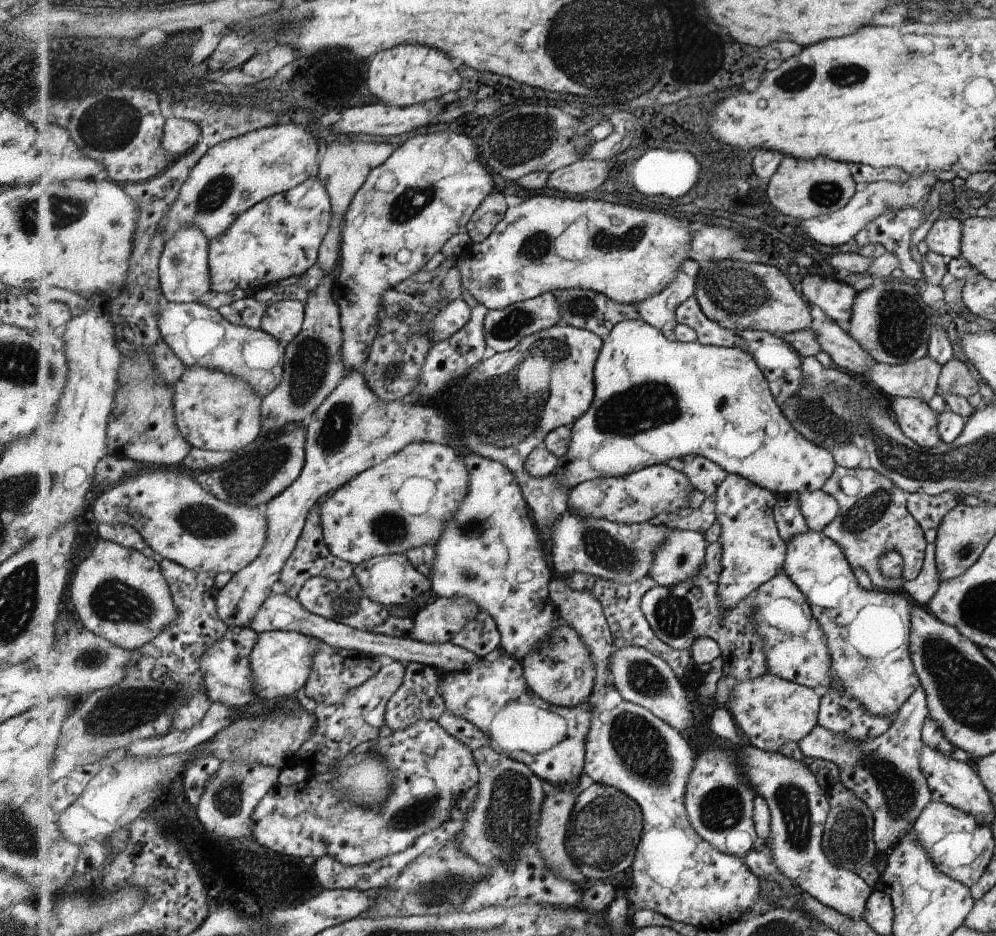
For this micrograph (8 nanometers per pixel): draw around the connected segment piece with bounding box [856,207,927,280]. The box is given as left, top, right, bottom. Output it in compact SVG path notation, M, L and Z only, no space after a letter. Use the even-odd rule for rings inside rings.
M912 207L901 211L888 211L863 228L856 237L856 242L859 247L877 244L880 248L882 245L882 252L897 260L898 268L904 277L917 280L922 278L922 275L910 258L909 238L924 224L927 224L924 215Z

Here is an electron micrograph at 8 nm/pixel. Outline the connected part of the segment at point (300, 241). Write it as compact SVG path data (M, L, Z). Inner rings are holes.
M319 176L308 178L304 184L290 192L263 200L245 212L225 235L210 242L211 290L229 293L240 289L250 295L269 287L273 282L281 282L293 276L303 277L316 264L319 248L329 233L331 224L331 196Z

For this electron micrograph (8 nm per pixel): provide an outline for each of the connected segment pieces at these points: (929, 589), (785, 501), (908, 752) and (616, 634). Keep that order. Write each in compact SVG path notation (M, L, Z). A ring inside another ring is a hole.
M933 543L926 544L922 571L914 580L905 581L902 587L902 590L907 592L907 595L911 596L917 605L923 604L924 607L935 594L940 582L937 570L935 570L934 550Z
M777 493L778 502L774 507L777 522L783 540L787 544L793 542L795 536L810 531L810 527L802 514L802 495L799 493Z
M919 685L898 709L891 728L879 738L855 740L849 734L835 734L818 726L798 745L808 757L832 761L842 773L842 785L858 794L874 813L874 840L884 853L894 847L904 832L909 831L923 808L931 802L925 774L918 766L918 749L922 746L923 720L928 717L926 699Z
M577 573L569 578L567 584L577 592L591 592L603 606L605 618L609 622L609 628L612 632L614 645L621 649L629 646L639 646L654 653L657 657L662 657L673 669L677 677L683 680L683 674L687 672L689 665L694 665L692 661L691 650L677 650L663 642L653 631L651 624L645 618L642 608L642 601L645 594L657 586L657 582L649 576L645 576L643 580L637 580L633 584L619 584L605 580L605 578L597 578L597 576L587 573Z

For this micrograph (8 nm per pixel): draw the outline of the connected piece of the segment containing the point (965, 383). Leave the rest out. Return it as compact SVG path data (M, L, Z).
M951 358L946 364L940 366L936 394L942 398L945 394L966 398L977 393L978 383L971 378L969 373L965 364Z

